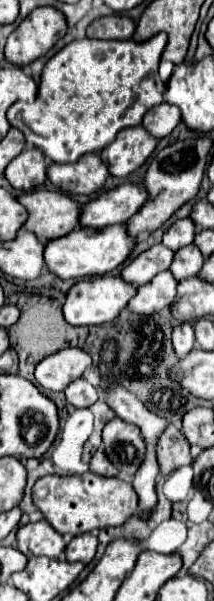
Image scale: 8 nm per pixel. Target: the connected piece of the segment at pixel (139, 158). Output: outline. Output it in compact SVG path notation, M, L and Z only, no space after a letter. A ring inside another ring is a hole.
M142 126L124 128L118 132L114 142L102 150L102 160L106 162L112 176L124 178L146 162L156 144L158 140L150 136L150 132L146 132Z

